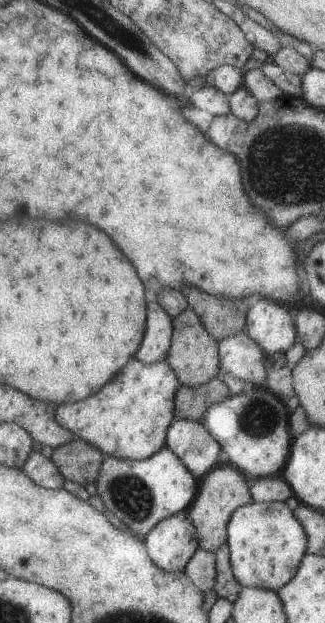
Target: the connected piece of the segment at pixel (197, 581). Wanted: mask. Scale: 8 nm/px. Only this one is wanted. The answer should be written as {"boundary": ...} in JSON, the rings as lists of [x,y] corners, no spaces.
{"boundary":[[[198,547],[194,556],[187,562],[185,573],[196,588],[203,593],[212,590],[217,583],[217,560],[215,553]]]}

